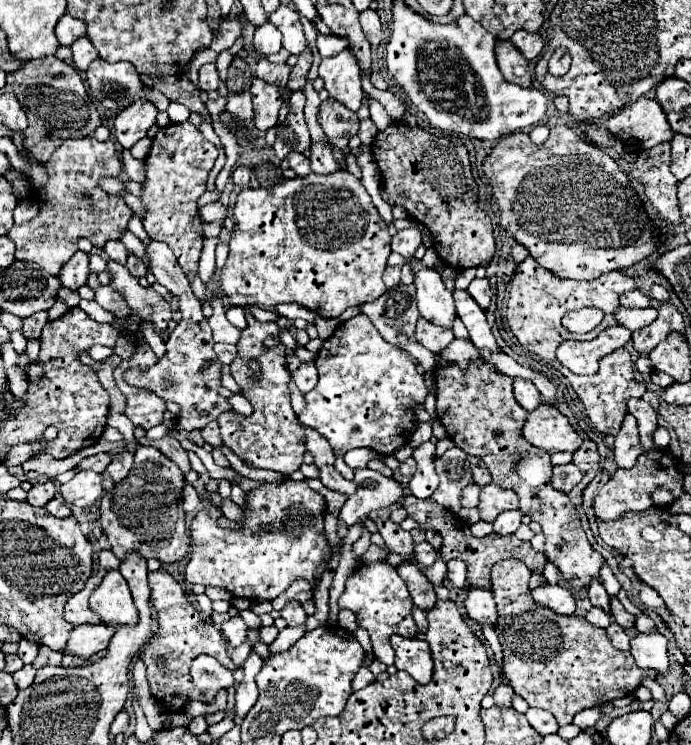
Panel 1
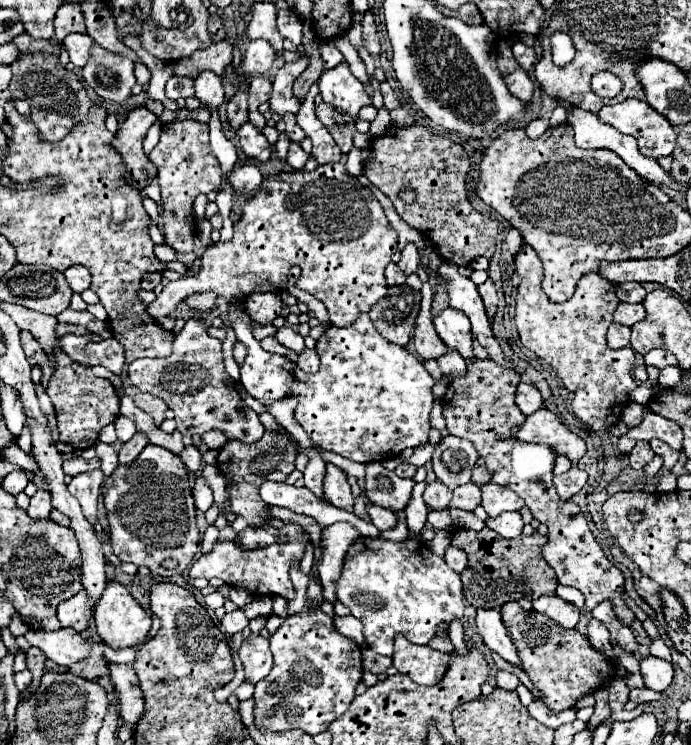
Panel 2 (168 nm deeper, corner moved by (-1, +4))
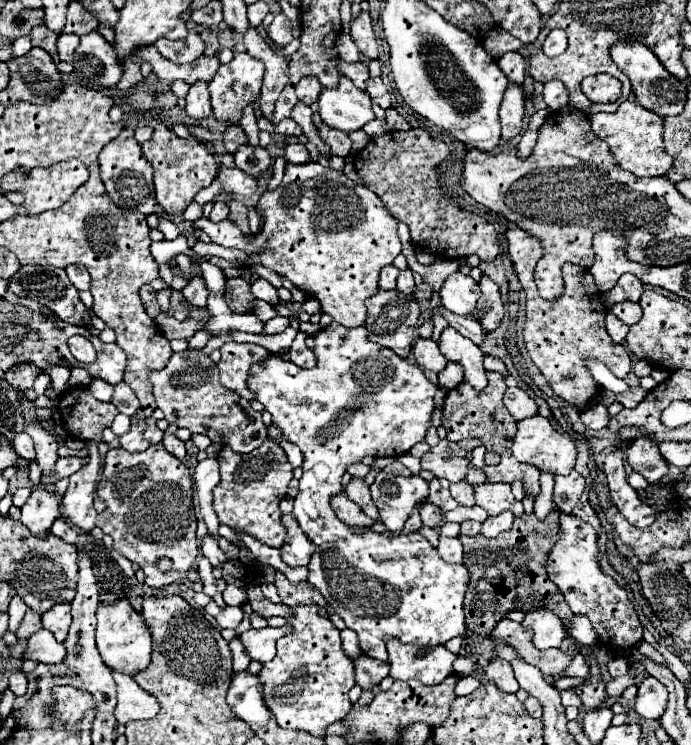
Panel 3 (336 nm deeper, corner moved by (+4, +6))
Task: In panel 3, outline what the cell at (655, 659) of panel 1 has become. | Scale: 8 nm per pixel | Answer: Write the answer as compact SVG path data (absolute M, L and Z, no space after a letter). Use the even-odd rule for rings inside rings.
M646 676L638 688L634 710L640 718L660 720L662 714L666 712L666 700L668 700L668 690L664 688L664 684L660 684L652 676Z

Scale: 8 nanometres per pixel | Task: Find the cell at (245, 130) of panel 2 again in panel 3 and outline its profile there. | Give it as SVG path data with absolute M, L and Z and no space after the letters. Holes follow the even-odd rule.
M242 146L242 150L238 150L234 160L236 160L236 166L252 178L262 178L268 172L268 168L272 166L272 156L262 146L256 146L256 148Z

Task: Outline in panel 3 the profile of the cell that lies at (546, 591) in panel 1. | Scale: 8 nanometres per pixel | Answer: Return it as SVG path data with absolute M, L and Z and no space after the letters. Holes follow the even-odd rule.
M548 608L528 612L522 626L534 632L532 644L538 646L538 650L560 648L560 642L566 638L566 628L558 620L558 616L554 616L554 612L550 612Z

